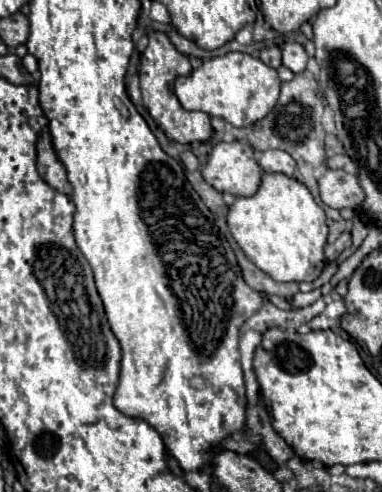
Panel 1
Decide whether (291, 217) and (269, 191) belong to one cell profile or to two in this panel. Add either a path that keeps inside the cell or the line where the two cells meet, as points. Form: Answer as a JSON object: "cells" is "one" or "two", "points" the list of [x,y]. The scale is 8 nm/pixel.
{"cells":"one","points":[[278,204]]}

